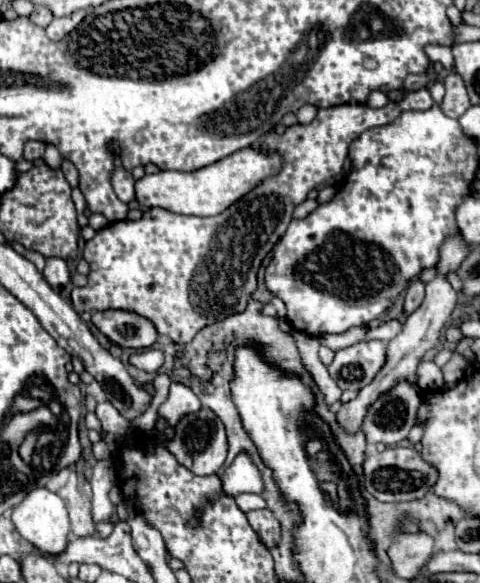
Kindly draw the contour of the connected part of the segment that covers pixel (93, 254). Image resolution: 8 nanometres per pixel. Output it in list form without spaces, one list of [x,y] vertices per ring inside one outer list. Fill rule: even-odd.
[[[420,89],[406,93],[400,103],[390,101],[382,109],[372,109],[362,103],[318,109],[312,123],[292,125],[282,135],[274,131],[266,135],[262,149],[276,149],[284,155],[282,171],[268,177],[224,213],[214,217],[188,217],[154,207],[144,211],[138,221],[106,225],[86,241],[84,259],[90,265],[90,273],[84,287],[72,289],[74,311],[134,311],[152,321],[158,335],[166,335],[174,343],[190,343],[202,327],[244,311],[256,289],[258,267],[284,235],[292,221],[294,207],[306,199],[310,189],[342,171],[348,147],[360,133],[392,123],[402,111],[426,111],[432,105],[430,91]]]

